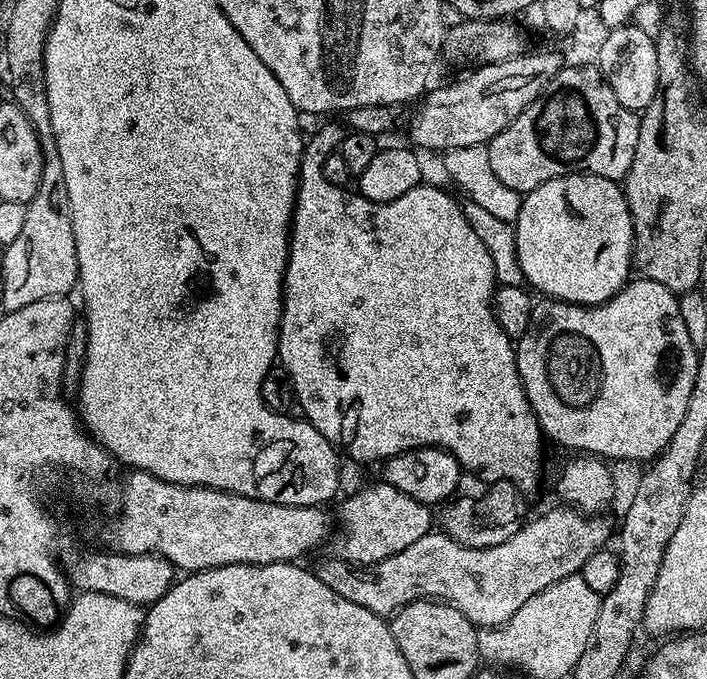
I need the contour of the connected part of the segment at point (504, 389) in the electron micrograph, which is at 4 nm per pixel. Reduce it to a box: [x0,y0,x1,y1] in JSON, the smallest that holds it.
[278,124,546,493]

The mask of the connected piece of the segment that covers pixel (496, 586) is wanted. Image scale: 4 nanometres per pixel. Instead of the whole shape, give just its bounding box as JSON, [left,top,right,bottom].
[314,506,614,629]

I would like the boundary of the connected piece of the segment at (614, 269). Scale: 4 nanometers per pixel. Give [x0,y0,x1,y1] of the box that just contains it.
[514,172,634,304]

